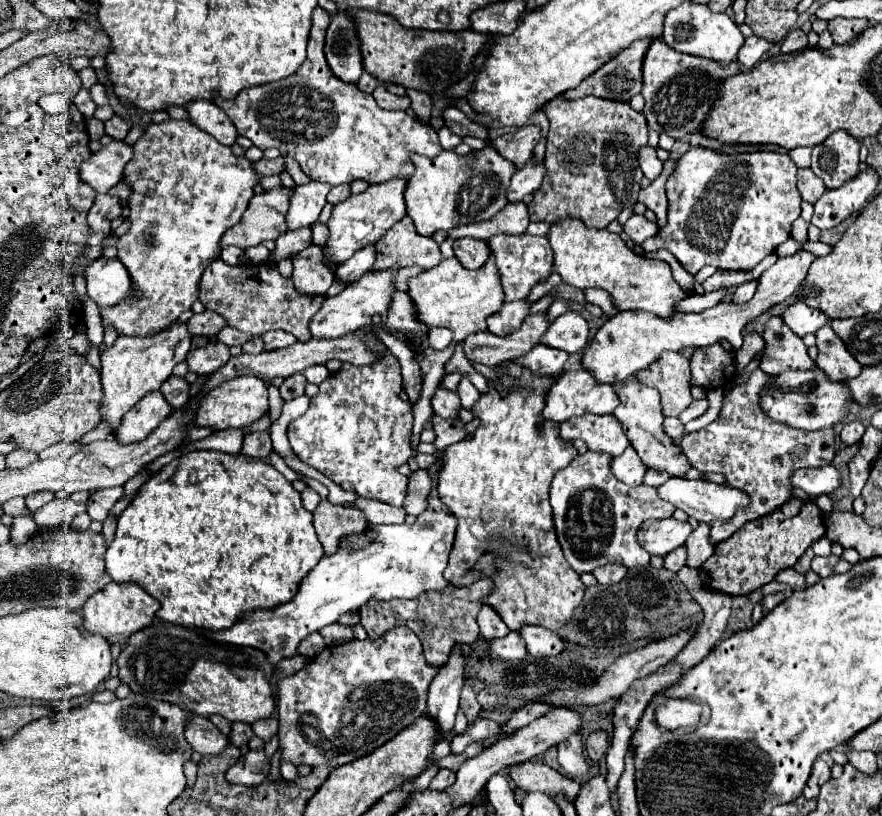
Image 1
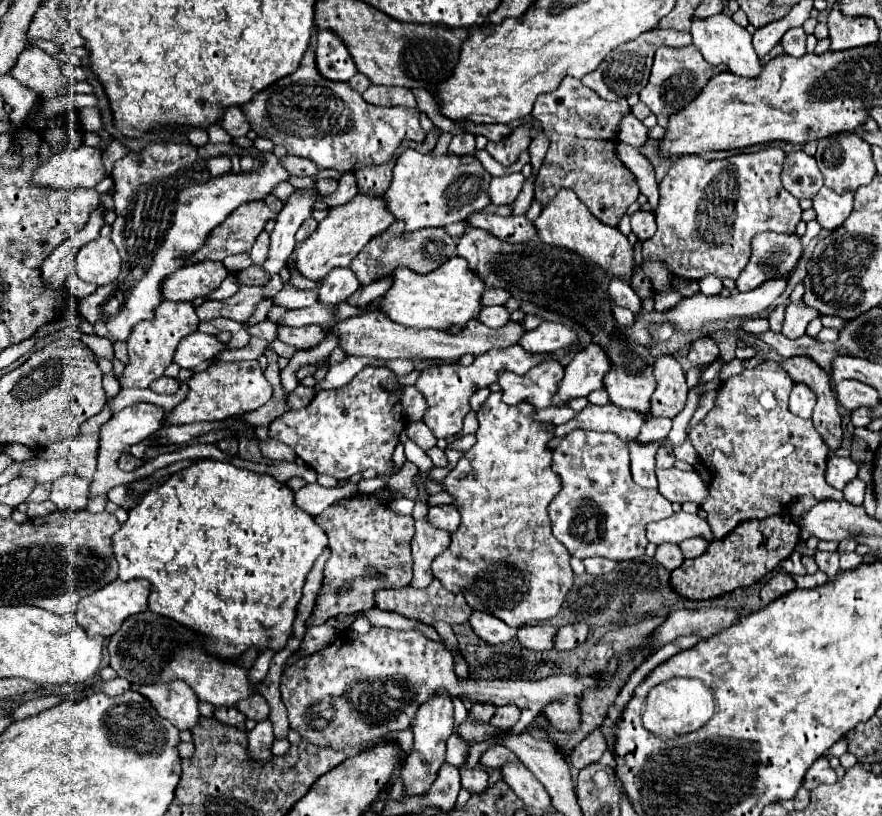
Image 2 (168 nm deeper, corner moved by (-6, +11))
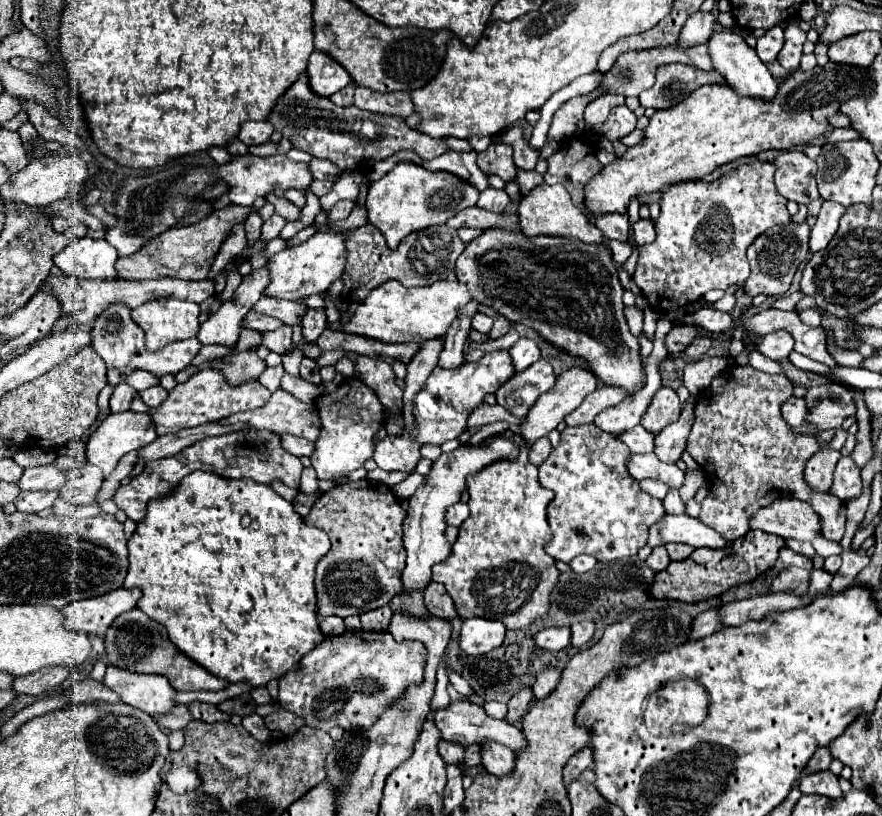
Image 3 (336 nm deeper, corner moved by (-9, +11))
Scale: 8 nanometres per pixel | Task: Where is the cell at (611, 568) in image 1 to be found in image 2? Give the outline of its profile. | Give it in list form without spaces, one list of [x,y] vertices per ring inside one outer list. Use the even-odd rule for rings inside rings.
[[[590,557],[590,559],[584,559],[582,561],[584,567],[586,567],[586,573],[590,575],[602,575],[602,573],[610,573],[610,569],[614,569],[616,561],[610,561],[610,559],[602,559],[602,557]]]

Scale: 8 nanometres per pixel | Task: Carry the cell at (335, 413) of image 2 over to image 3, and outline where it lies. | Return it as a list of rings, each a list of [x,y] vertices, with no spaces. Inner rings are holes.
[[[347,379],[333,393],[321,395],[315,405],[321,417],[321,433],[315,441],[311,465],[319,479],[347,477],[351,471],[363,467],[363,463],[373,457],[373,439],[385,427],[385,409],[377,393],[357,379]]]

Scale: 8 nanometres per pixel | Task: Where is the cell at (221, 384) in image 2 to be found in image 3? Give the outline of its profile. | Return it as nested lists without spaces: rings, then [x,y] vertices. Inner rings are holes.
[[[209,367],[209,369],[197,371],[187,383],[175,385],[175,389],[169,391],[169,397],[151,413],[151,417],[157,433],[167,435],[167,433],[177,433],[179,429],[185,429],[185,427],[197,427],[209,421],[219,421],[239,411],[263,407],[269,401],[269,397],[271,397],[271,391],[263,387],[257,379],[241,385],[229,385],[225,381],[225,375],[221,375],[219,369]]]

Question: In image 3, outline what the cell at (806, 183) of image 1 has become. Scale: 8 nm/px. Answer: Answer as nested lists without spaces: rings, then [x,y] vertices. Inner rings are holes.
[[[781,151],[773,165],[777,167],[775,171],[777,191],[785,199],[807,205],[821,197],[815,181],[817,163],[809,159],[803,151]]]

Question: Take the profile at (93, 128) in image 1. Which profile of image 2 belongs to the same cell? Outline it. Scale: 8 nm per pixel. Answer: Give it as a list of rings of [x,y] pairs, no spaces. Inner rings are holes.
[[[86,107],[86,109],[80,109],[80,123],[86,131],[96,131],[102,127],[102,121],[100,121],[100,113],[98,109],[94,107]]]

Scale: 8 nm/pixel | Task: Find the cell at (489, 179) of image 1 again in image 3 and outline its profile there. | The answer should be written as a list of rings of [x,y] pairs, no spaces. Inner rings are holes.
[[[399,161],[385,177],[369,185],[367,193],[367,211],[369,223],[373,223],[387,239],[387,245],[395,249],[403,237],[413,231],[445,225],[449,217],[455,217],[459,211],[473,207],[477,203],[479,191],[473,189],[461,177],[453,177],[453,173],[429,171],[411,161]]]

